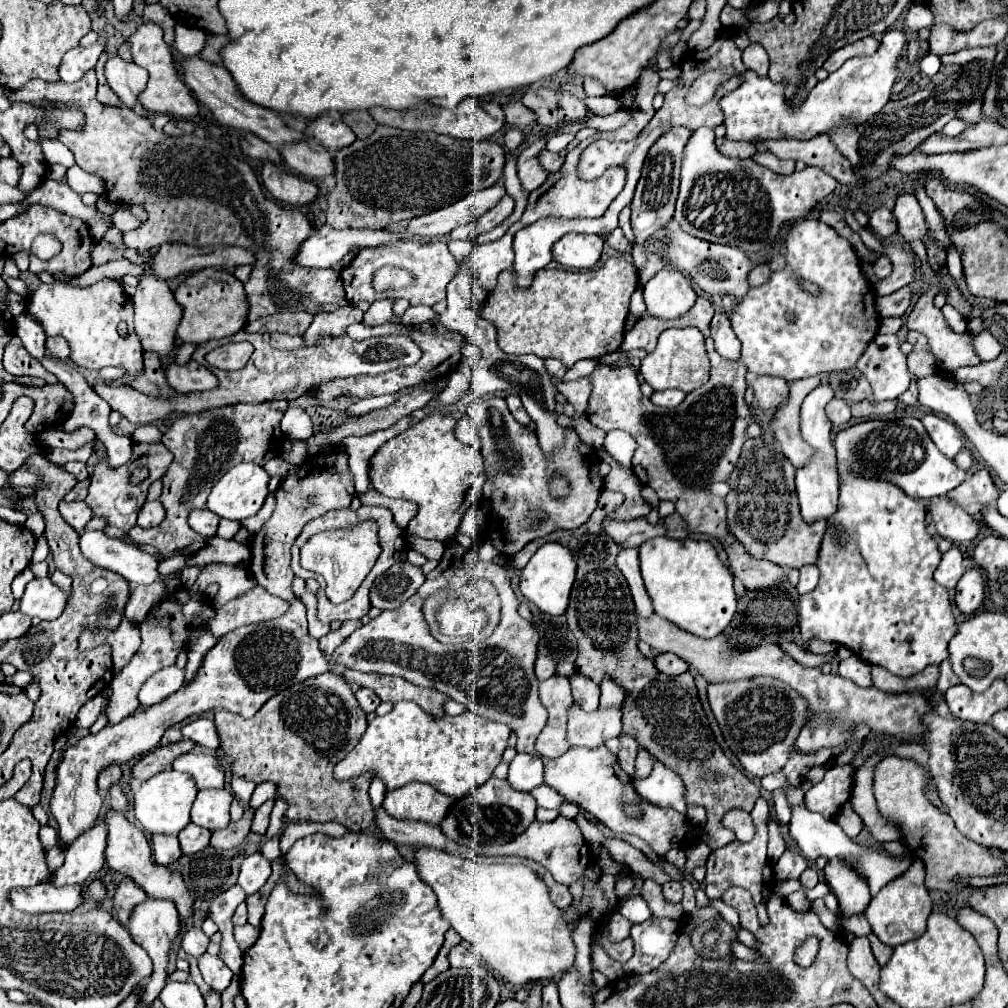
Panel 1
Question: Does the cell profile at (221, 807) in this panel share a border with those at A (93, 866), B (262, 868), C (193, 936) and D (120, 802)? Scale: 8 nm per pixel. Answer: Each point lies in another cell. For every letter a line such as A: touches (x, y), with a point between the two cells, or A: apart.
A: apart
B: apart
C: apart
D: apart

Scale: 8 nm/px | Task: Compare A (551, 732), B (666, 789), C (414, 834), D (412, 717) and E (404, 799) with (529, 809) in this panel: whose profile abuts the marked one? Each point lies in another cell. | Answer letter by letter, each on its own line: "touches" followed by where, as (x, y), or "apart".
A: apart
B: apart
C: touches (448, 837)
D: touches (473, 788)
E: touches (447, 812)

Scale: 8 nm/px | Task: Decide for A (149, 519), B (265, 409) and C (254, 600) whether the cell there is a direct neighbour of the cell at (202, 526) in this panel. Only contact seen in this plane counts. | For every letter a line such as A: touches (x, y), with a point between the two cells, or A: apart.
A: apart
B: touches (191, 526)
C: apart

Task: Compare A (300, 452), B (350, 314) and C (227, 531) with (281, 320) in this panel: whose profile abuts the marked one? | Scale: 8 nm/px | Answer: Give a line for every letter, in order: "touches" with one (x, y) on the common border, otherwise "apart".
A: apart
B: touches (308, 327)
C: apart

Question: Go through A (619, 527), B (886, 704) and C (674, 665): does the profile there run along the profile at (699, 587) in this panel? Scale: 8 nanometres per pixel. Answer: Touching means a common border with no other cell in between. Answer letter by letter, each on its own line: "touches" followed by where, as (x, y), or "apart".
A: touches (650, 539)
B: touches (685, 629)
C: apart

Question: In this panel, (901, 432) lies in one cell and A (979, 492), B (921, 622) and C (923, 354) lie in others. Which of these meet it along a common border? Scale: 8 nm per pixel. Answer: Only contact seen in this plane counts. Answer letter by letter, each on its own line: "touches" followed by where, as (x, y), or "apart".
A: touches (957, 486)
B: touches (885, 481)
C: apart

